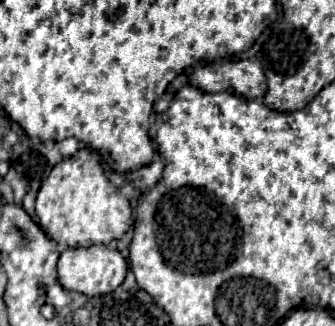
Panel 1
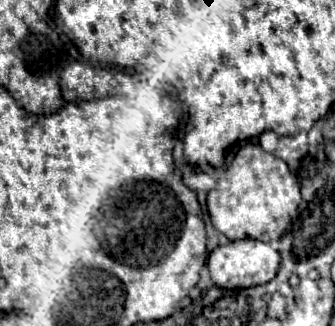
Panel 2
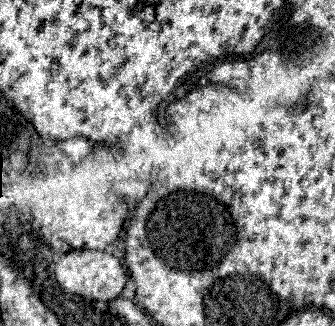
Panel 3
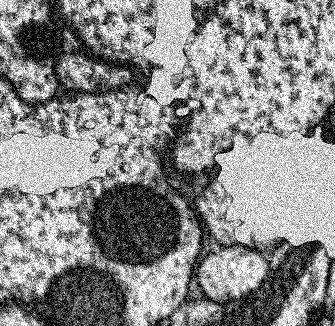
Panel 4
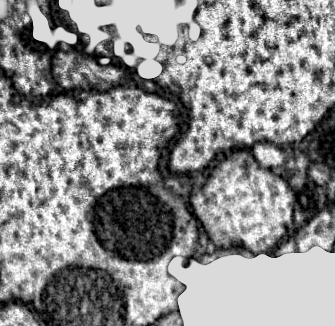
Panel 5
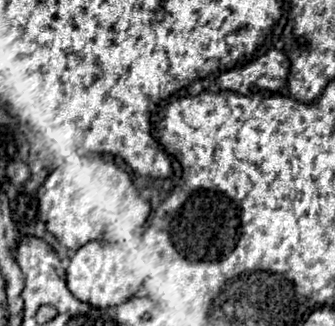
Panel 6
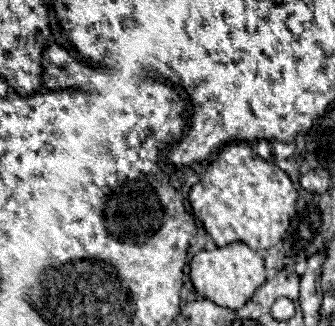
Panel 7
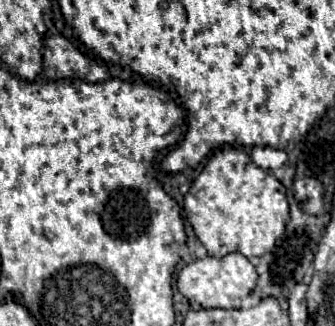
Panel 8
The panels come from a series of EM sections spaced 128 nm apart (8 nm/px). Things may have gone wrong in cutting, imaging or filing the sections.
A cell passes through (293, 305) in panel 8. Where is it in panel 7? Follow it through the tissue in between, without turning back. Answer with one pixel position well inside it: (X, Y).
(310, 297)

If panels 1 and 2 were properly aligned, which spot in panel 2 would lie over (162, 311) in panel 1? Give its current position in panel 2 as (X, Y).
(176, 305)

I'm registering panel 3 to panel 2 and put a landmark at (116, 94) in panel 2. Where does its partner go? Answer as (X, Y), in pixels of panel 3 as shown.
(225, 85)

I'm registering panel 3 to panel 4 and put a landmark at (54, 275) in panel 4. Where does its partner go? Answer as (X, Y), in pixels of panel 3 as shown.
(272, 279)

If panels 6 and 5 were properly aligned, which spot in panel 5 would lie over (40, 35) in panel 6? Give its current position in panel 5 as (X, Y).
(297, 29)

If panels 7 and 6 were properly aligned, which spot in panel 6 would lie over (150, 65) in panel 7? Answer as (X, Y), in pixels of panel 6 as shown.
(189, 78)

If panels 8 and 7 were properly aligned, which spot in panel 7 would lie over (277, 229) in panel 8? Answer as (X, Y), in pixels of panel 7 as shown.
(281, 223)

